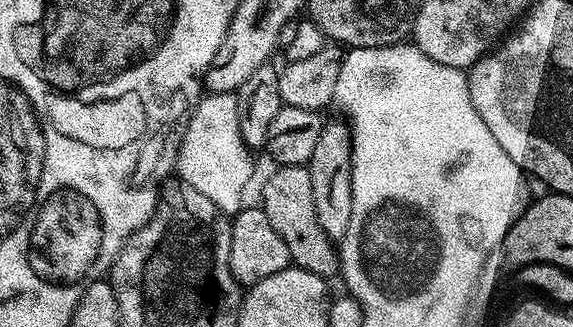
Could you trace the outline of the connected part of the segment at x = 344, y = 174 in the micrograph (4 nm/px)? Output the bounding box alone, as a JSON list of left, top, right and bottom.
[306,122,354,241]

